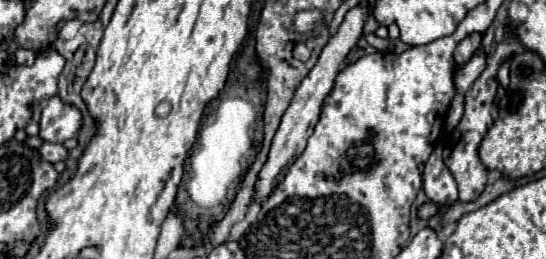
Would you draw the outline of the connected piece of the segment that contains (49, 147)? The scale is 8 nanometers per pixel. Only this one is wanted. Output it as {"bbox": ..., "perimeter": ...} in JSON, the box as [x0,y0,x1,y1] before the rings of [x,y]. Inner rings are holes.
{"bbox":[39,143,69,163],"perimeter":[[[43,143],[43,147],[39,149],[41,157],[49,163],[57,163],[57,161],[65,161],[69,155],[69,149],[65,149],[61,143]]]}

